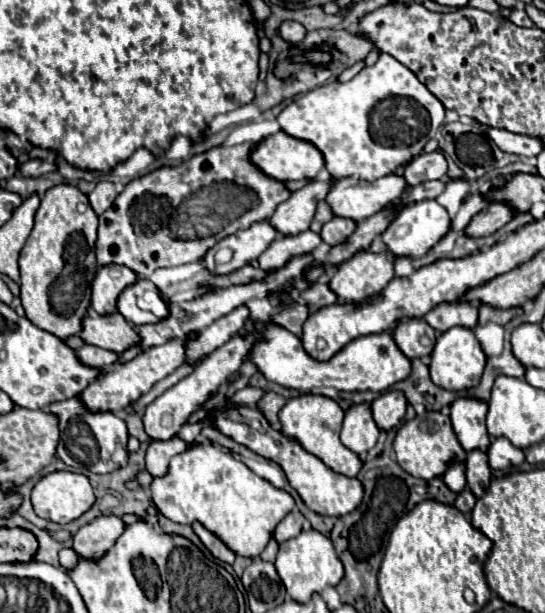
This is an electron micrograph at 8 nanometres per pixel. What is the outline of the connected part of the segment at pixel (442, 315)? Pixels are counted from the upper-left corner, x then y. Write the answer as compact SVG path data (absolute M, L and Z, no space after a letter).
M458 300L458 302L444 302L438 304L436 308L432 308L424 320L436 330L436 332L446 332L452 326L466 326L466 328L474 328L478 322L478 308L470 302Z

